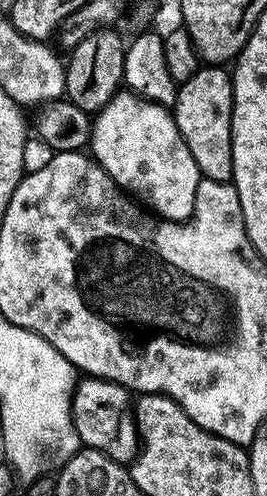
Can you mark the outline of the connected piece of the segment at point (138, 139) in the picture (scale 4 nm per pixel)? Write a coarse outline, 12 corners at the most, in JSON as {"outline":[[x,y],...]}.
{"outline":[[128,88],[92,119],[91,154],[166,222],[202,176],[172,113]]}

